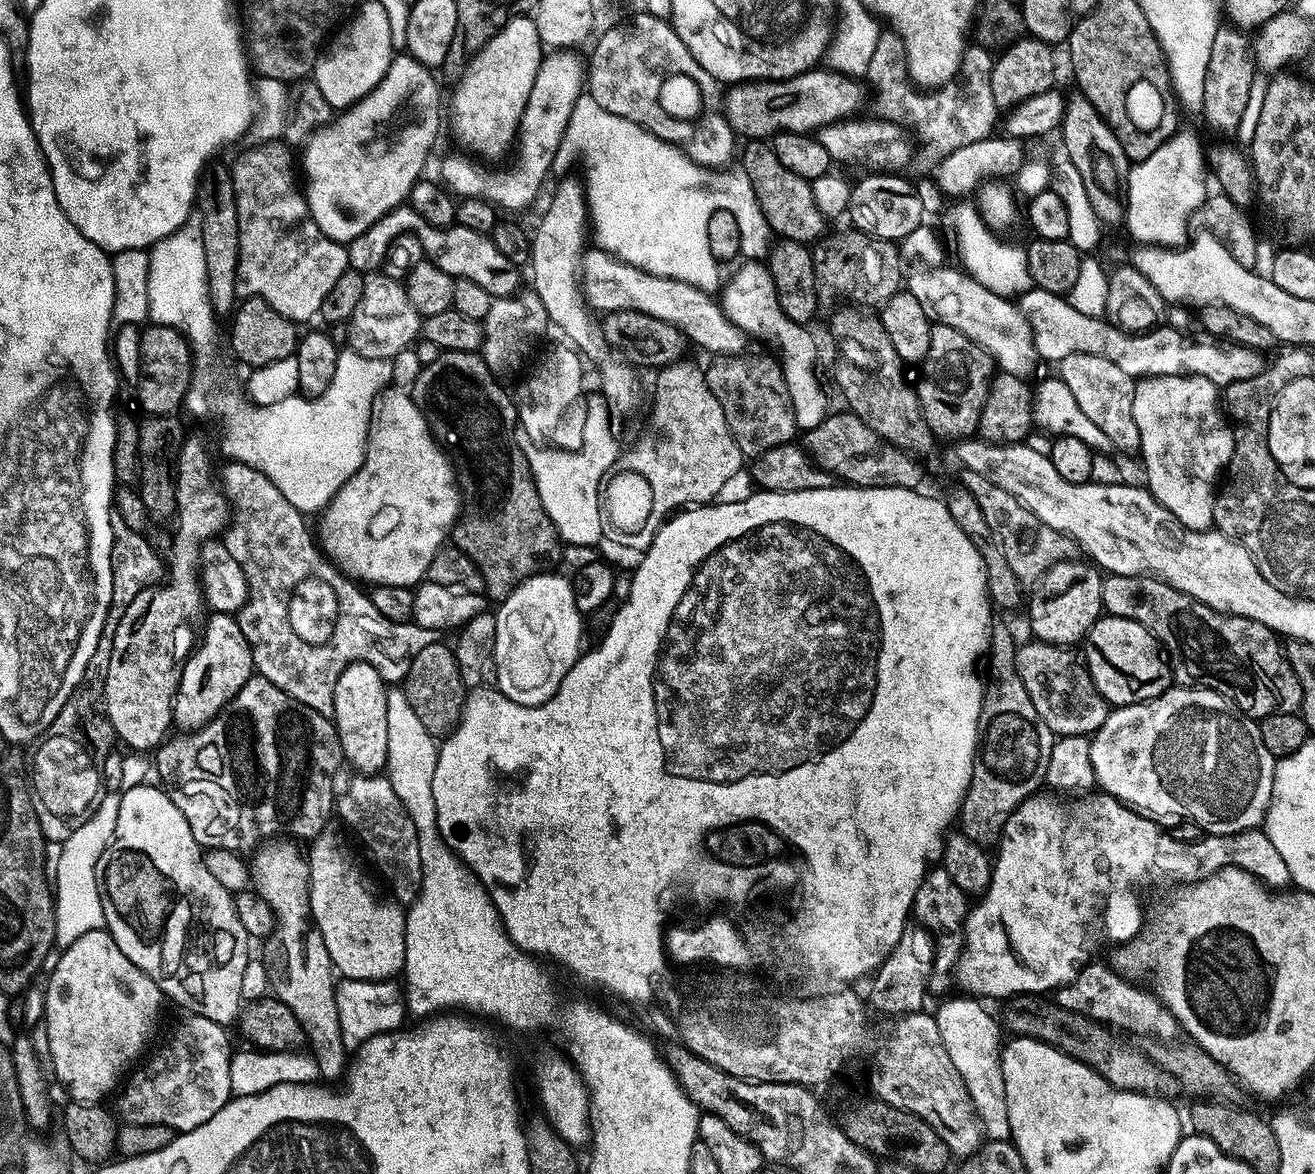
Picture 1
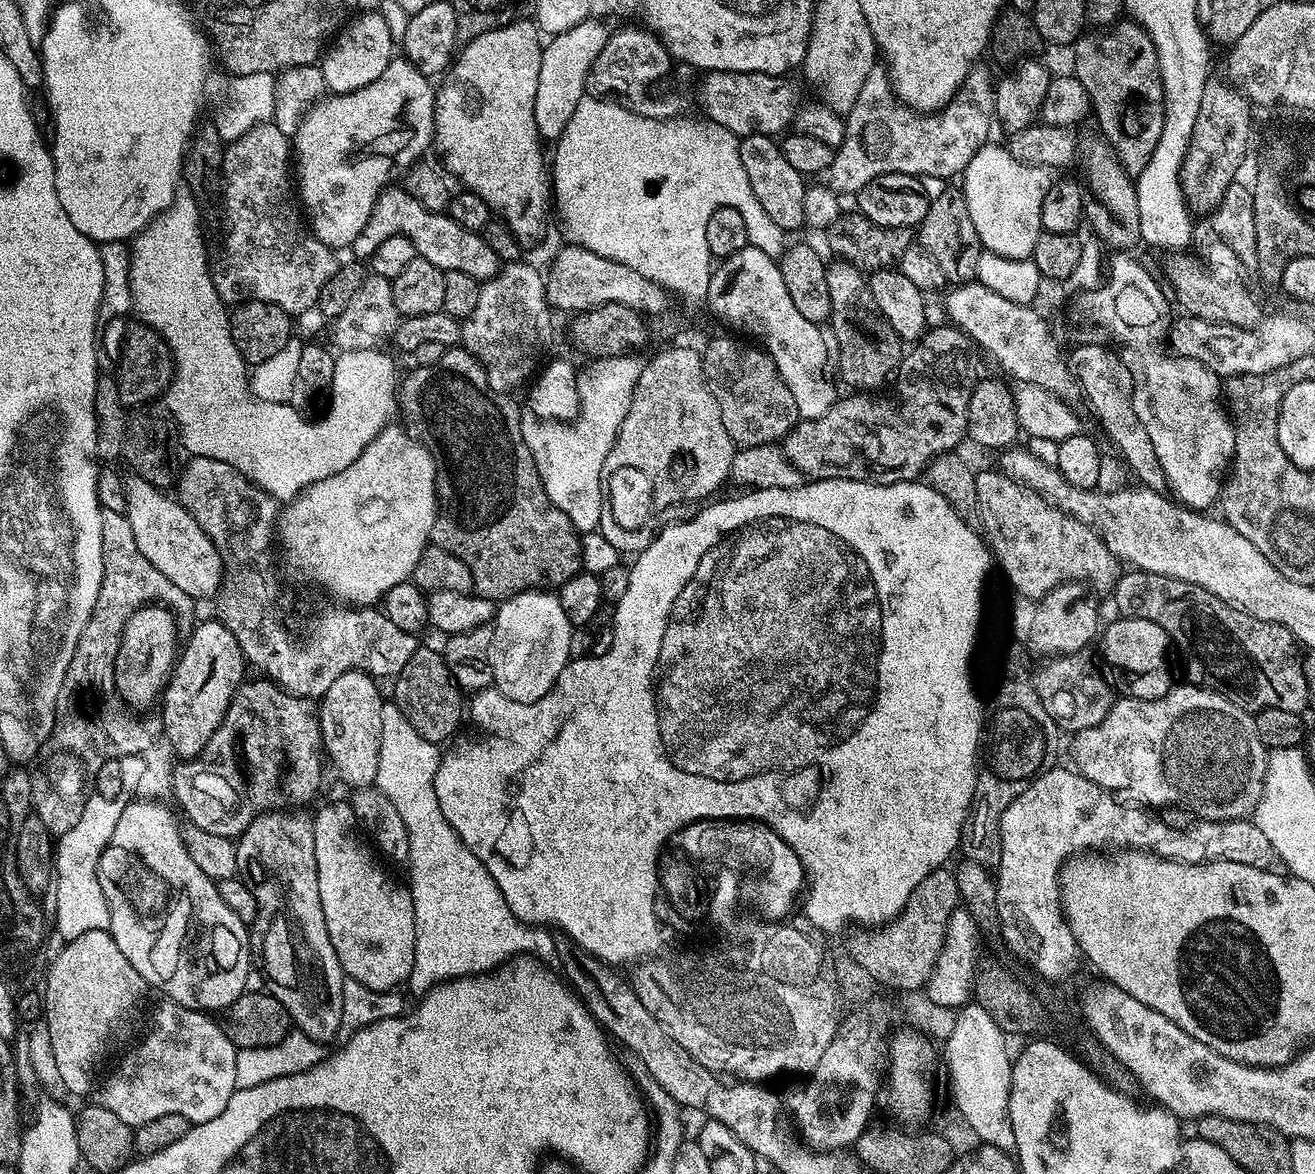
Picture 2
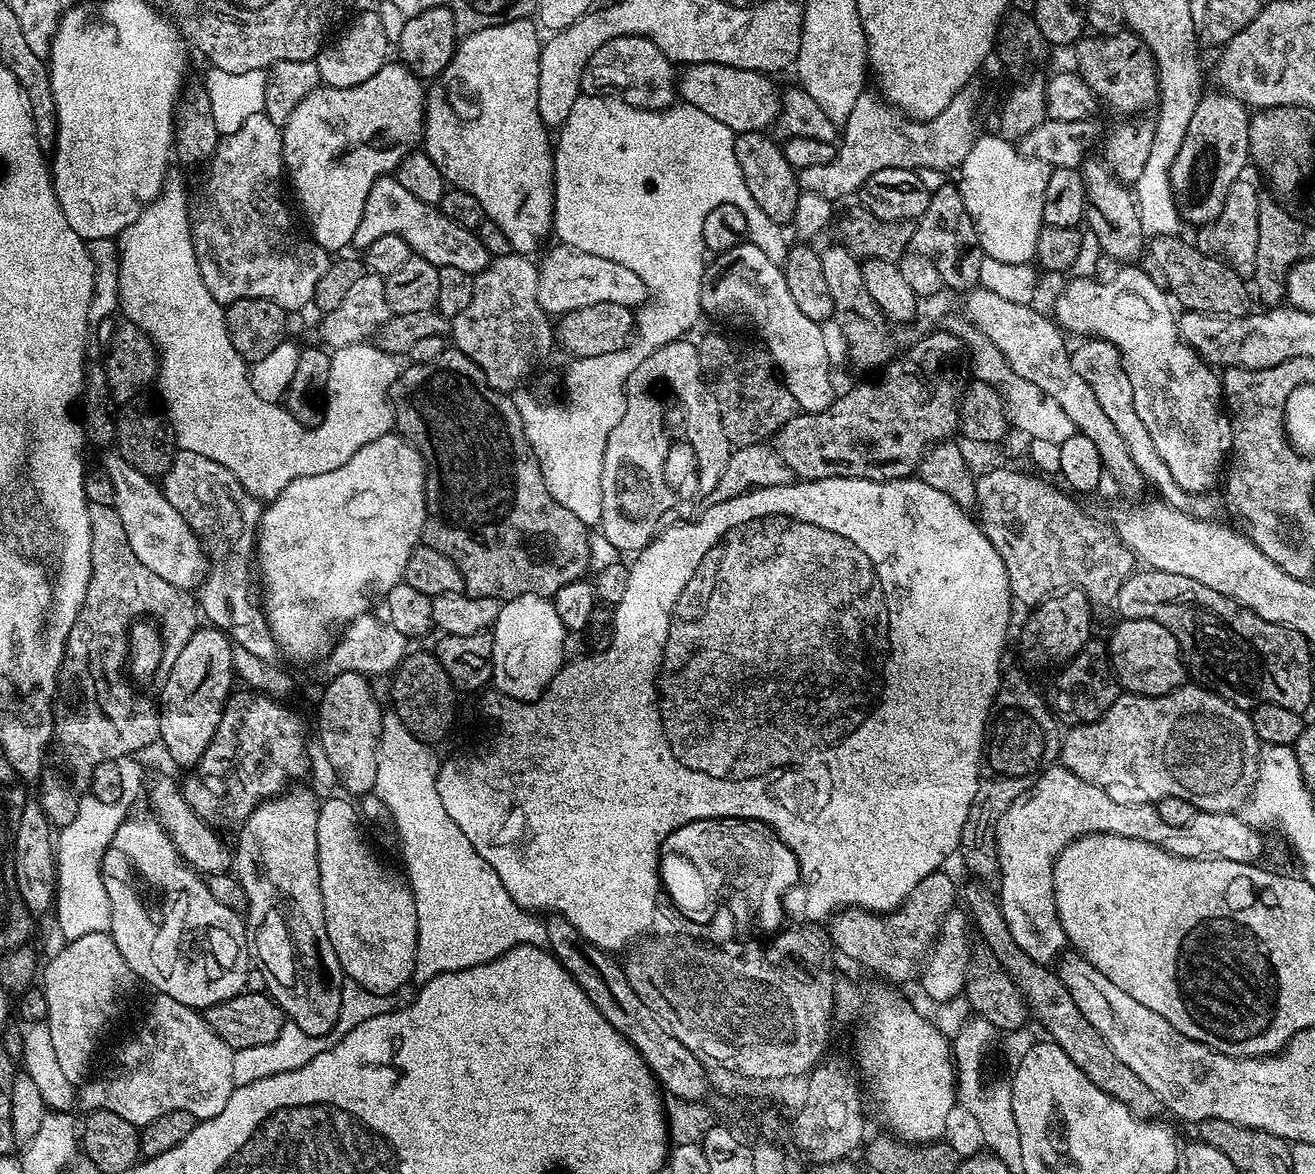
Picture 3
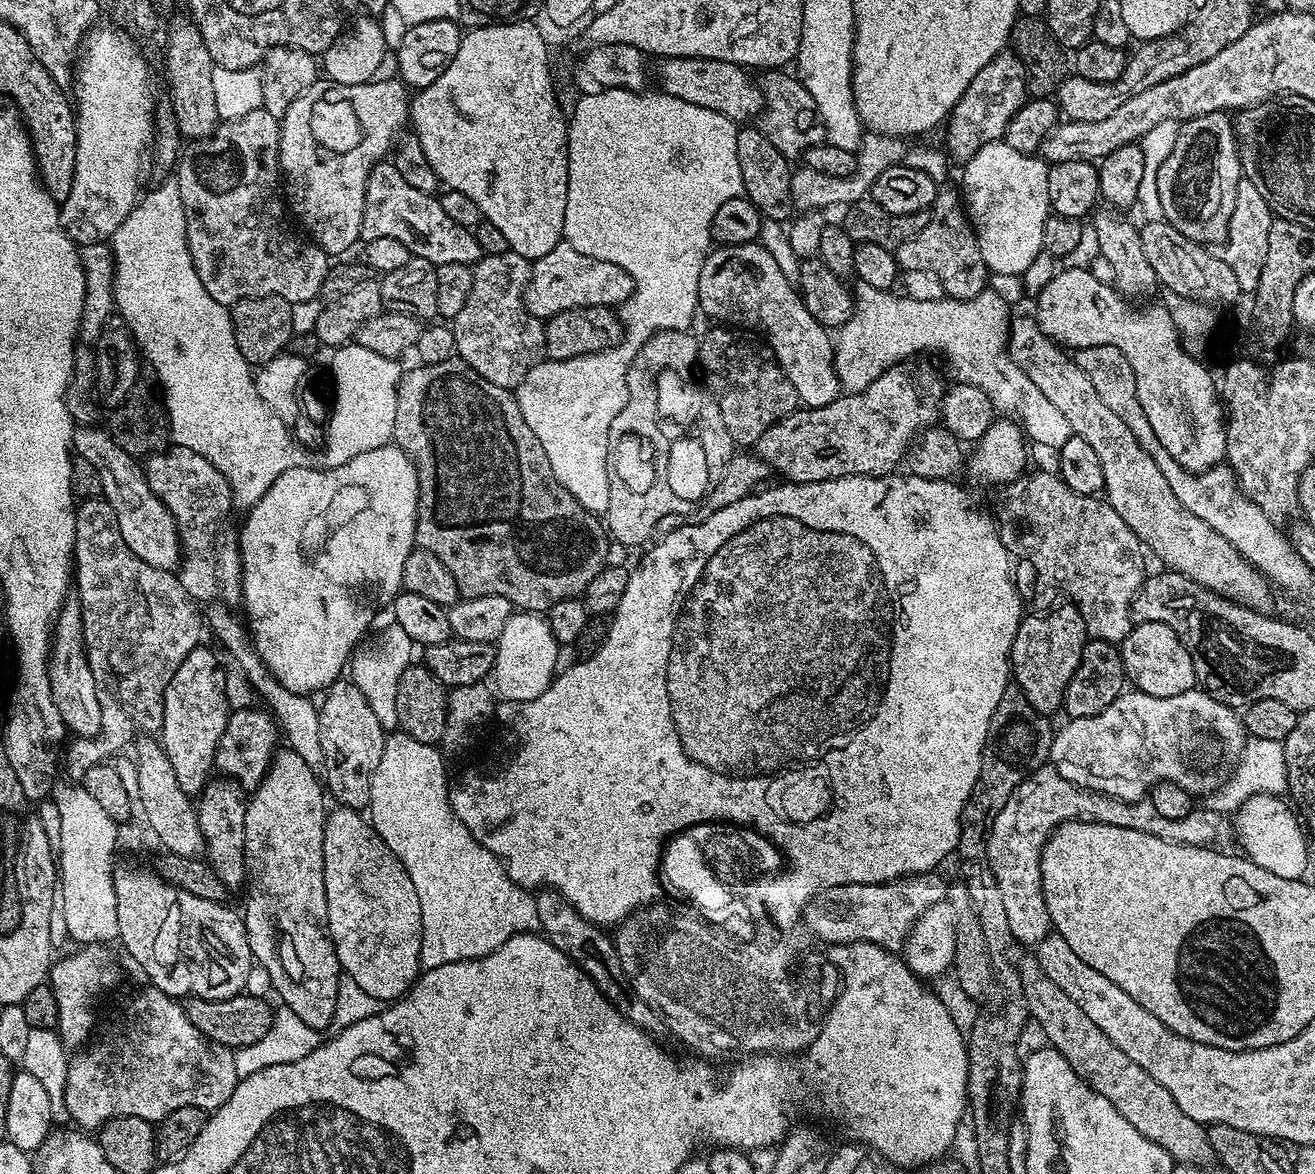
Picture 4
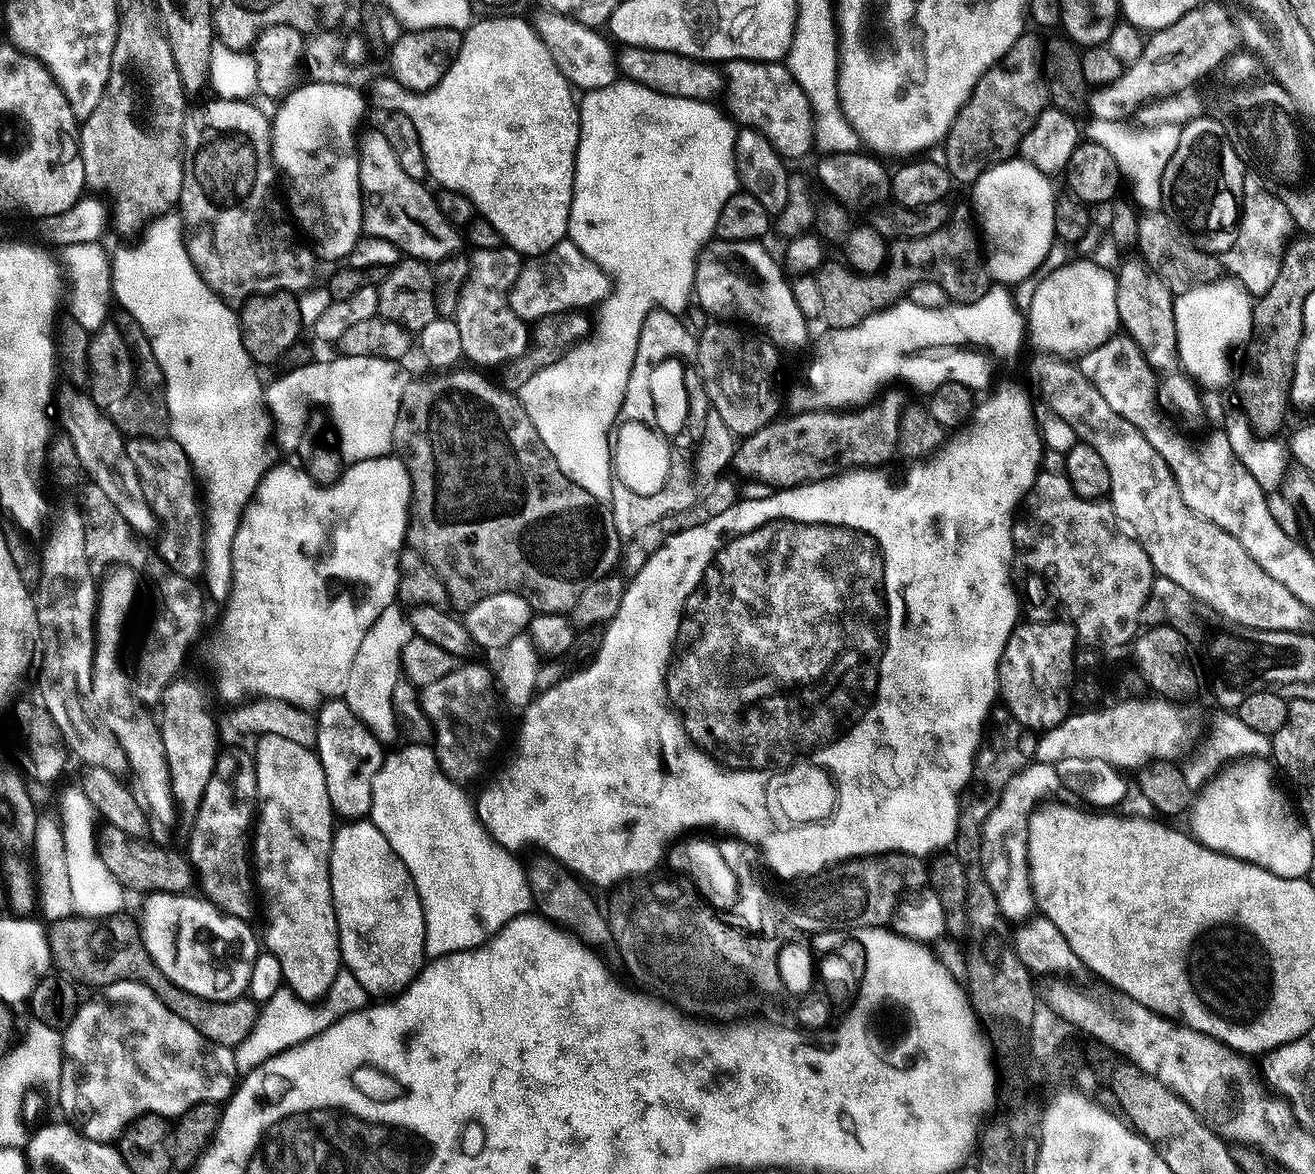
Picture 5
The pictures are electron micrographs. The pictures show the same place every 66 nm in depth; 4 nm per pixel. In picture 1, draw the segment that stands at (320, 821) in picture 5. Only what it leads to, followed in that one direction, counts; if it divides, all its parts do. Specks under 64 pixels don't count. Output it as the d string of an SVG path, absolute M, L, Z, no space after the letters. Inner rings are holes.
M268 838L251 853L250 884L270 906L276 919L272 933L266 938L268 949L262 959L268 965L268 983L275 999L280 1000L298 1018L310 1055L316 1061L320 1076L336 1082L346 1072L346 1049L340 1029L340 1001L338 980L334 975L332 959L322 942L322 934L312 921L310 906L310 866L299 843Z

